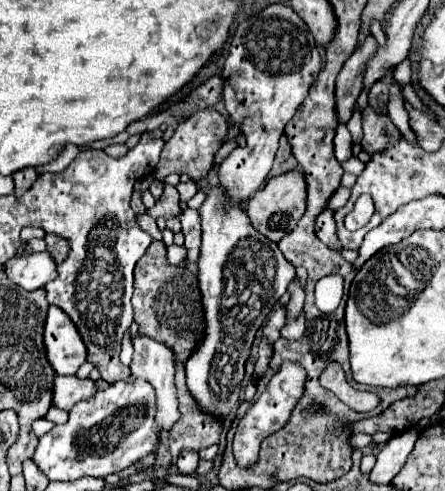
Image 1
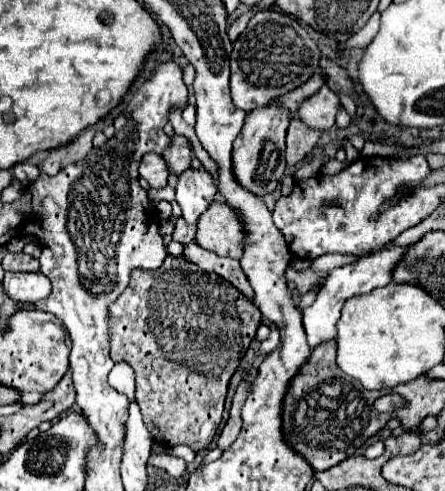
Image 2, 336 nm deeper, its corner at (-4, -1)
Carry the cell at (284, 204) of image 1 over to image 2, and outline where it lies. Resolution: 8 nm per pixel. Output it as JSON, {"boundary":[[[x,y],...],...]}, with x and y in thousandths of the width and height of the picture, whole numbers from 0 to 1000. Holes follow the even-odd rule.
{"boundary":[[[481,411],[445,448],[440,493],[490,521],[539,530],[553,497],[548,452],[521,420]]]}

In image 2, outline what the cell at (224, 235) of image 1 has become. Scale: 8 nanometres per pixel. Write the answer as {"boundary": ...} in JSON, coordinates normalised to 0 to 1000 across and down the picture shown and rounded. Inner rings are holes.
{"boundary":[[[607,208],[602,216],[580,220],[553,236],[544,269],[526,285],[526,301],[521,301],[526,367],[544,383],[566,391],[571,399],[611,395],[629,375],[629,363],[643,346],[638,281],[643,281],[647,248],[652,248],[652,240],[643,236],[643,228],[634,228],[634,220],[616,220],[616,208]]]}

